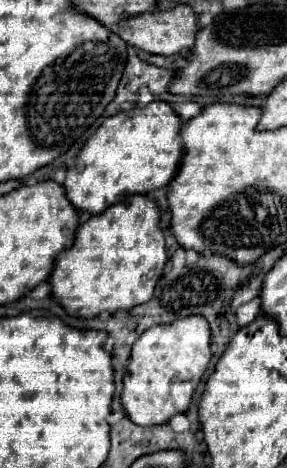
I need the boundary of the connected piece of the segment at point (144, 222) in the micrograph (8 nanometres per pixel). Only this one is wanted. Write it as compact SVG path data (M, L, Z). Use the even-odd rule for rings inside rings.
M132 194L80 224L74 248L56 258L50 276L52 296L72 316L92 318L104 310L110 314L130 310L152 298L166 262L168 254L160 228L160 208L146 194Z

